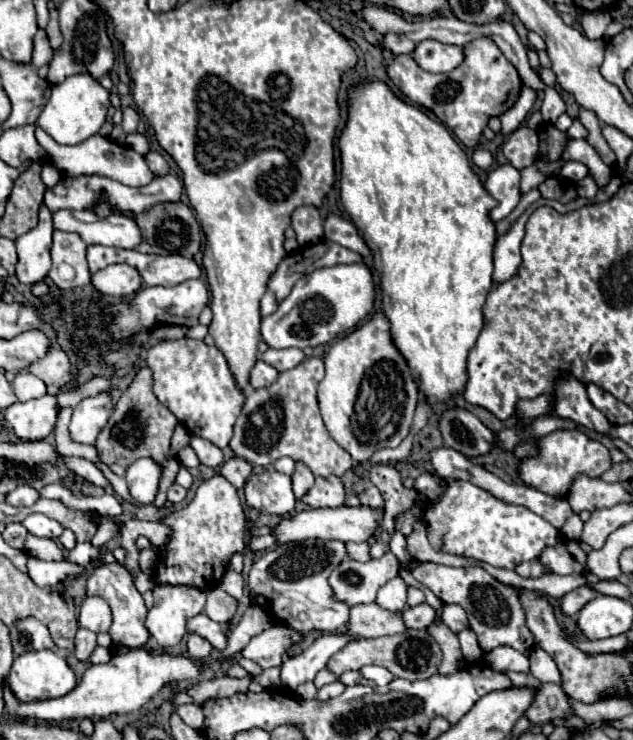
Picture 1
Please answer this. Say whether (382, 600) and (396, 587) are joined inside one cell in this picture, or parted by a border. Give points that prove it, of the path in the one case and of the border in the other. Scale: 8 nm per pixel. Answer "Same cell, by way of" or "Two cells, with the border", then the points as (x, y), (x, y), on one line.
Same cell, by way of (390, 592)

